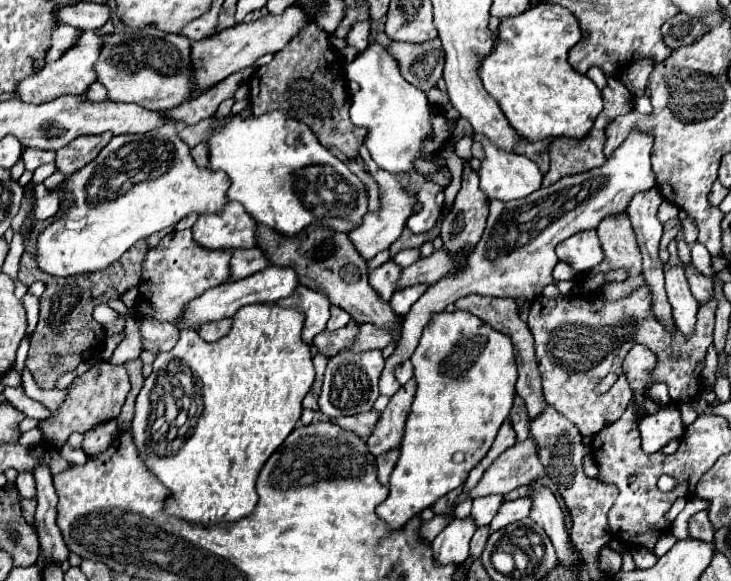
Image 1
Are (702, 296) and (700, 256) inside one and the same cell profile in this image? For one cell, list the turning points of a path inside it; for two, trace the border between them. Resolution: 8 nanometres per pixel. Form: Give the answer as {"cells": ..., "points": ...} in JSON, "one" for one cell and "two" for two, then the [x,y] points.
{"cells":"two","points":[[690,263],[696,267],[696,270],[698,270],[698,272],[701,272],[702,274],[705,274],[706,276],[713,278],[714,280]]}

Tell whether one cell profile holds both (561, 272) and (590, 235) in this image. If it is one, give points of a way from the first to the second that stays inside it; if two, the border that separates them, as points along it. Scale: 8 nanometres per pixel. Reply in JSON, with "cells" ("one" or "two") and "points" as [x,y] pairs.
{"cells":"two","points":[[559,261],[566,262],[566,264],[569,264],[572,268],[574,268],[576,272],[579,272],[583,275]]}

